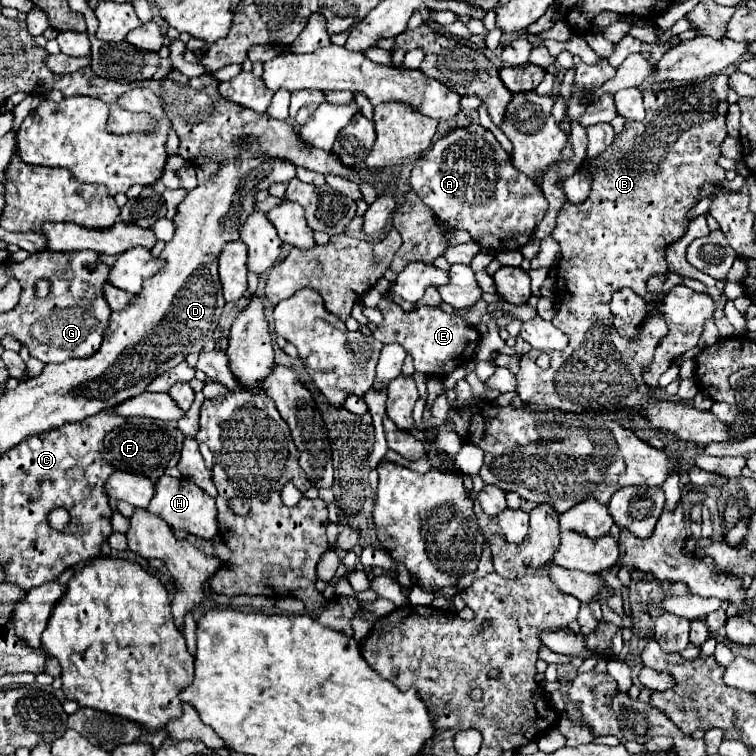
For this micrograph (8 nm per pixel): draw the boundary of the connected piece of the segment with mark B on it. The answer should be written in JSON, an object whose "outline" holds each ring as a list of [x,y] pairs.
{"outline":[[[716,73],[712,75],[712,79],[688,83],[660,93],[644,91],[646,119],[640,123],[628,123],[626,129],[616,135],[614,145],[608,147],[604,159],[600,159],[600,167],[596,167],[596,179],[592,179],[592,191],[588,199],[580,205],[564,203],[558,213],[558,225],[552,233],[552,237],[560,243],[562,253],[556,283],[560,283],[564,289],[564,301],[560,303],[560,309],[555,313],[552,323],[566,333],[568,345],[564,351],[550,353],[548,369],[540,369],[536,365],[536,357],[540,355],[538,350],[532,349],[524,357],[520,357],[516,392],[520,393],[522,401],[532,401],[534,407],[556,407],[566,413],[582,413],[590,407],[596,407],[598,411],[612,411],[614,407],[642,407],[644,417],[654,429],[674,433],[680,439],[700,445],[712,441],[728,441],[730,433],[726,423],[718,421],[710,411],[698,411],[696,407],[652,399],[650,389],[644,387],[644,367],[648,367],[656,345],[668,331],[664,319],[660,319],[660,313],[654,311],[648,323],[640,327],[638,341],[620,339],[620,335],[616,335],[616,329],[612,327],[610,315],[610,299],[612,293],[618,289],[634,289],[634,293],[646,293],[646,301],[654,303],[662,293],[650,295],[650,291],[646,289],[646,281],[652,275],[662,273],[666,277],[664,289],[672,289],[680,283],[682,277],[668,271],[664,251],[670,243],[686,233],[688,223],[684,219],[686,213],[698,203],[702,185],[706,181],[724,181],[724,169],[716,165],[716,159],[720,157],[720,143],[726,137],[726,95],[728,77],[724,73]]]}

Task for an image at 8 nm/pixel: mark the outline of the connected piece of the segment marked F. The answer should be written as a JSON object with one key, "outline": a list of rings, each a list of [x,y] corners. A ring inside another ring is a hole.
{"outline":[[[130,417],[124,425],[110,431],[104,439],[104,459],[120,471],[160,479],[168,467],[176,467],[184,443],[184,433],[172,423],[160,423],[146,417]]]}

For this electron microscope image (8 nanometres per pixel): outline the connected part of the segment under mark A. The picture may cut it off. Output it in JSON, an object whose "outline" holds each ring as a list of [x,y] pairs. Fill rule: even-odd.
{"outline":[[[482,125],[456,129],[436,141],[434,147],[416,161],[410,177],[410,187],[438,219],[444,219],[444,223],[454,229],[468,231],[480,247],[488,247],[490,251],[510,251],[524,247],[528,241],[532,241],[534,229],[544,219],[548,209],[548,201],[544,199],[542,191],[534,183],[528,183],[528,179],[524,179],[524,175],[512,167],[510,157],[500,147],[496,137]]]}

